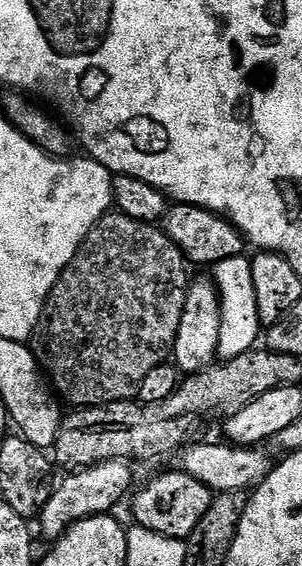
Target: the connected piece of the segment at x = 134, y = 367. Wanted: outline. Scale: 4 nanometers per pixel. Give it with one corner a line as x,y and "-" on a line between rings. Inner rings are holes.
117,210
111,211
99,220
98,225
86,235
86,240
79,246
78,253
60,274
56,286
50,291
50,297
46,300
38,324
34,328
34,334
28,341
31,351
38,360
38,365
48,377
53,391
66,404
68,402
74,408
90,408
96,405
115,404
117,401
131,400
137,397
144,378
156,367
167,363
168,357
173,353
176,334
180,330
180,318
184,314
186,293
189,292
192,283
192,276
186,273
186,268
188,269
186,256
159,225
136,222
136,218
128,218
123,212

